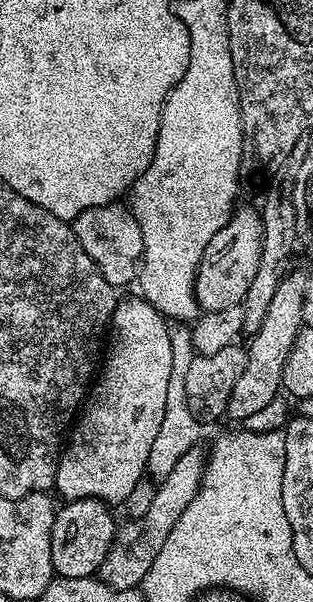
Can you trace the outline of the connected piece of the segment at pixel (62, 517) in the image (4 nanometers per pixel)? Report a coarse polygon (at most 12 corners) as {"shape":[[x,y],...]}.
{"shape":[[106,501],[56,512],[51,562],[58,576],[98,574],[115,542]]}

